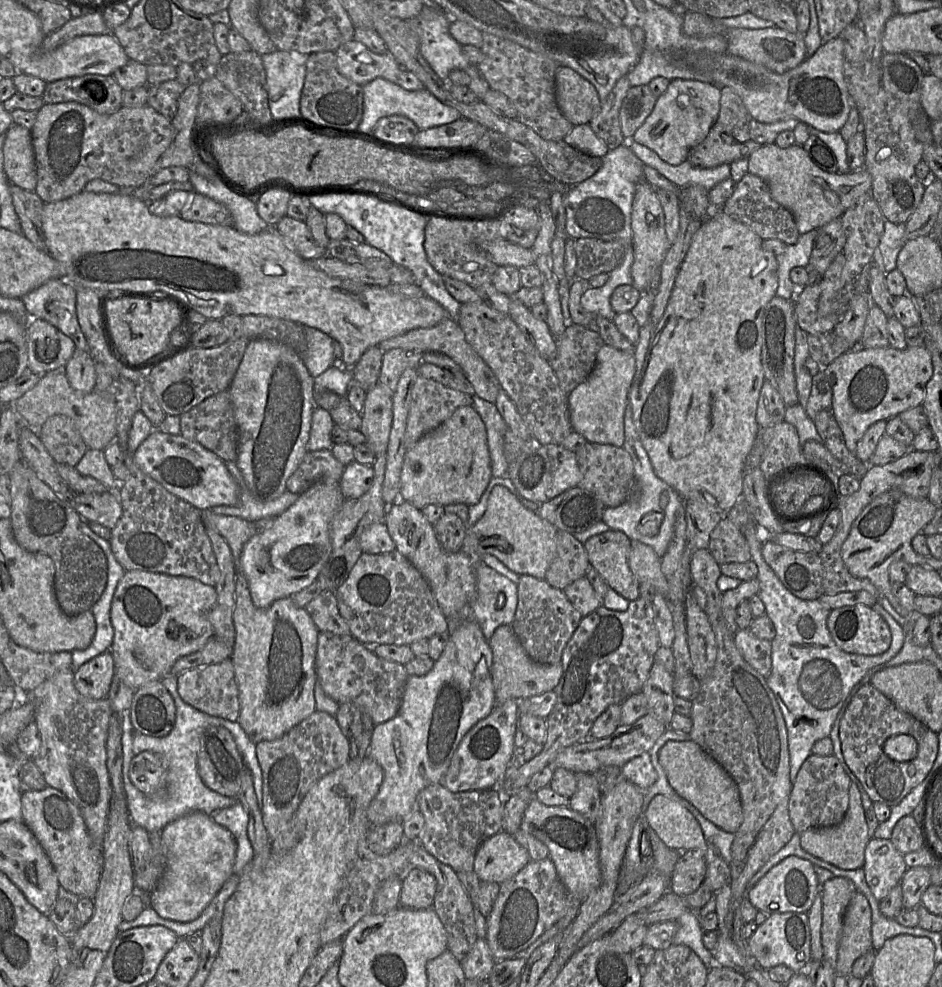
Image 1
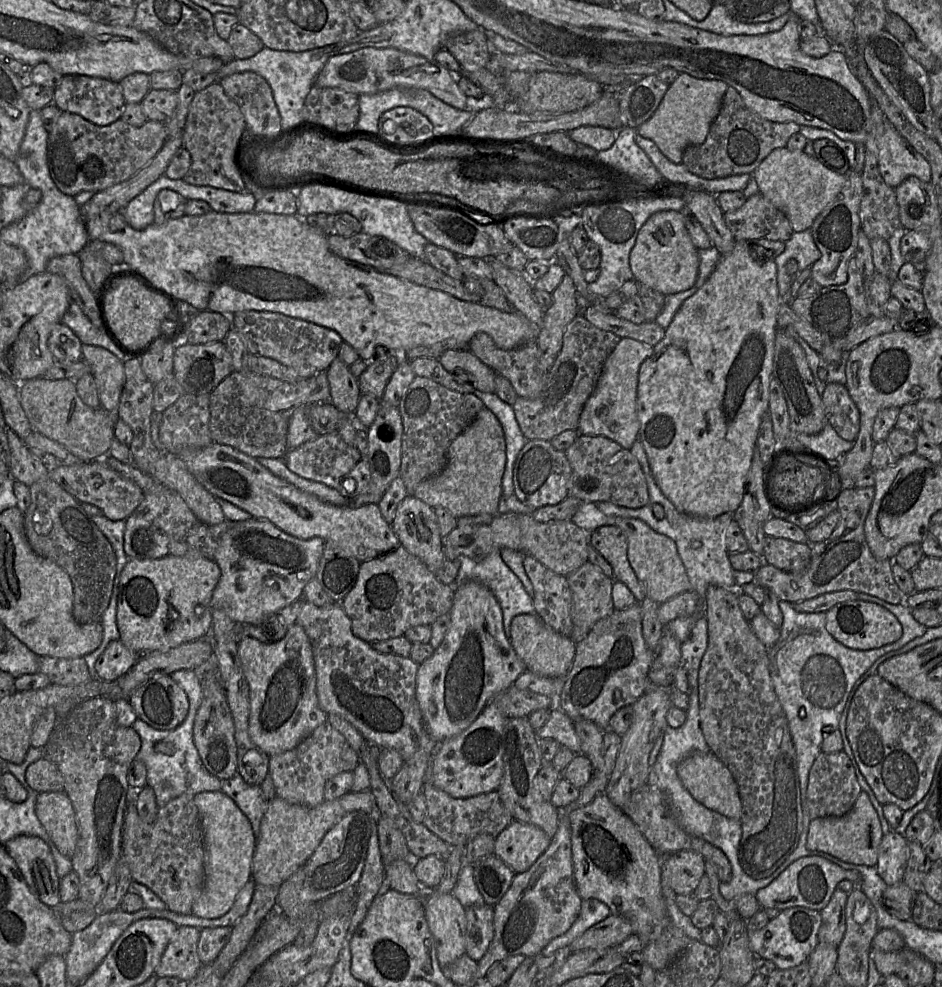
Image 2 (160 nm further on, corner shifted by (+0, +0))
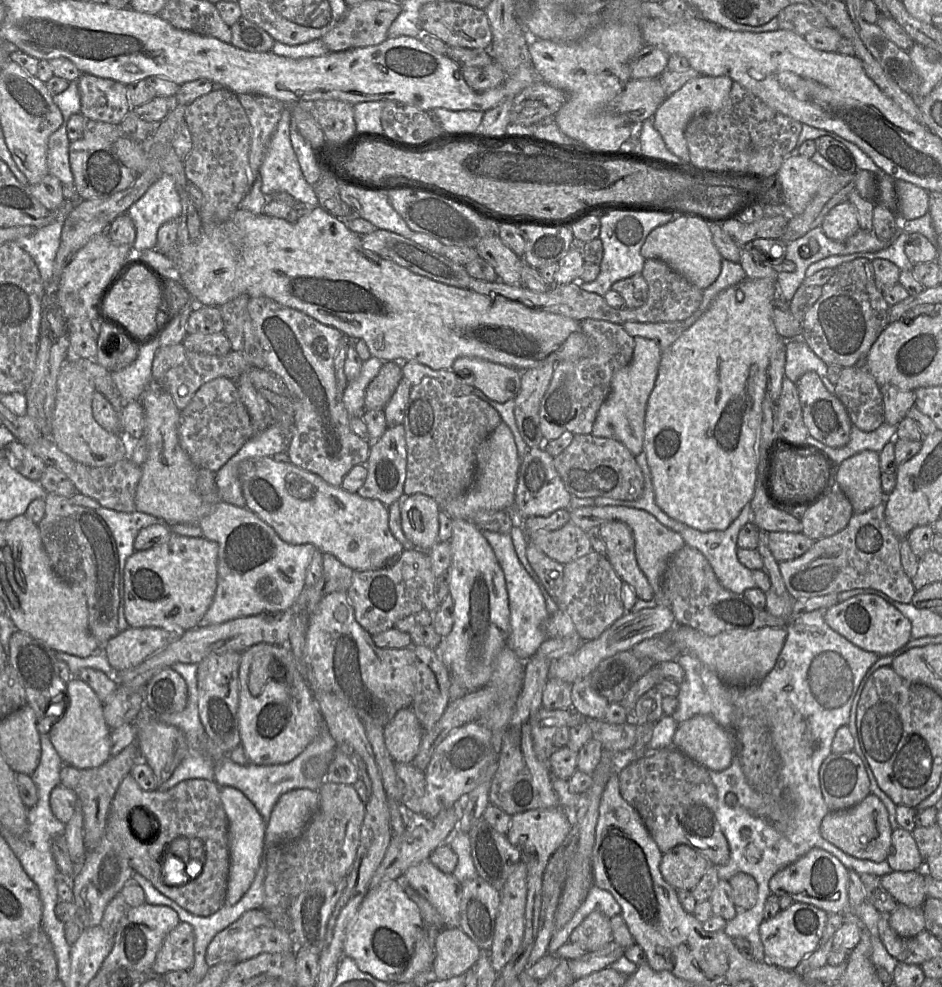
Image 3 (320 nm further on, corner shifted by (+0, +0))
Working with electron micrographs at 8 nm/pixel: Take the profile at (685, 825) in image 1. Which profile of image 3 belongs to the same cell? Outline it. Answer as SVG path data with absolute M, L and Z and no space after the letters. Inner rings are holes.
M795 902L773 918L764 920L759 926L759 934L766 961L781 969L793 971L817 948L827 916L828 913L811 904Z

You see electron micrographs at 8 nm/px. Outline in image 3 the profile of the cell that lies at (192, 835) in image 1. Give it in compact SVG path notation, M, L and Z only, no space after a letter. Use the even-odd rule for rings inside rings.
M223 786L220 799L228 819L230 869L226 905L234 905L250 888L264 853L266 823L254 804L238 789Z

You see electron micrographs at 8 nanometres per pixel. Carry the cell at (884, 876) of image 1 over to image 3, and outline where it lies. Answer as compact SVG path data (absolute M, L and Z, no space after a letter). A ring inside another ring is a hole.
M898 827L891 835L891 847L886 858L892 871L907 872L923 870L925 861L921 857L912 833Z

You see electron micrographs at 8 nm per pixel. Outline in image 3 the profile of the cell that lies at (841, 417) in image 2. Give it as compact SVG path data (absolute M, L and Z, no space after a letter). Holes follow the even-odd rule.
M865 367L842 368L835 384L835 396L844 405L853 426L864 432L884 423L881 387Z

